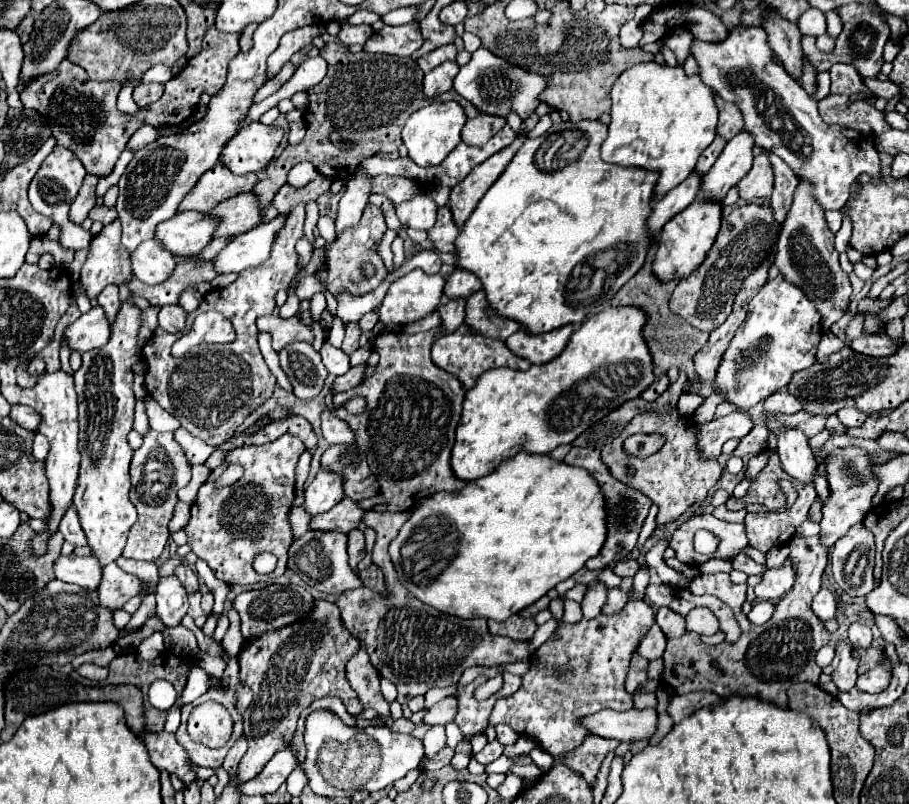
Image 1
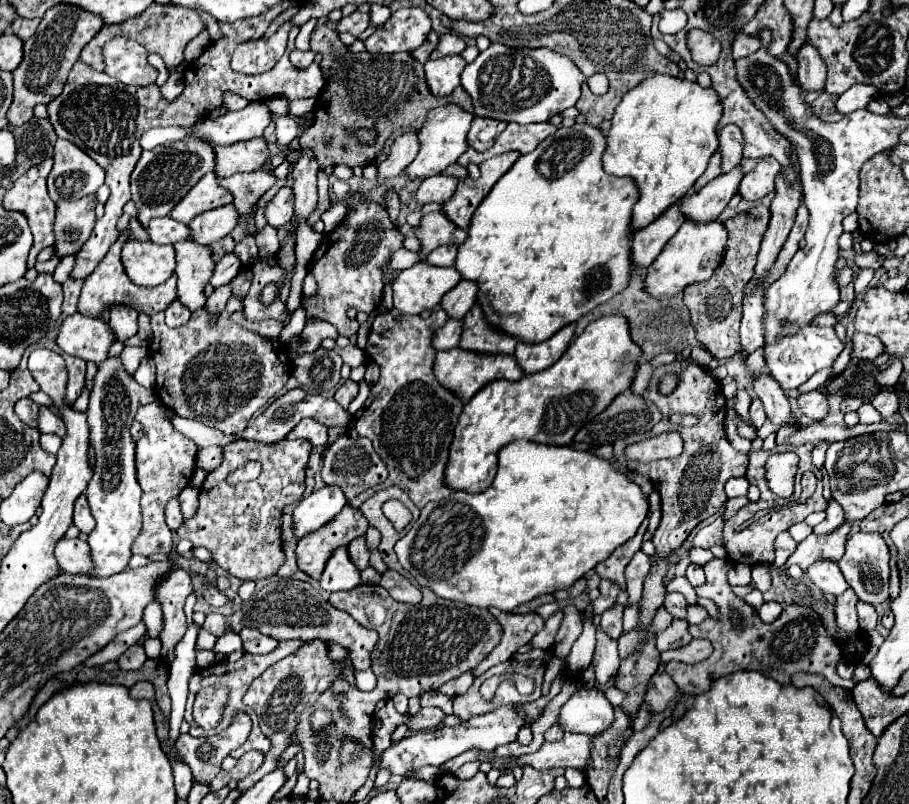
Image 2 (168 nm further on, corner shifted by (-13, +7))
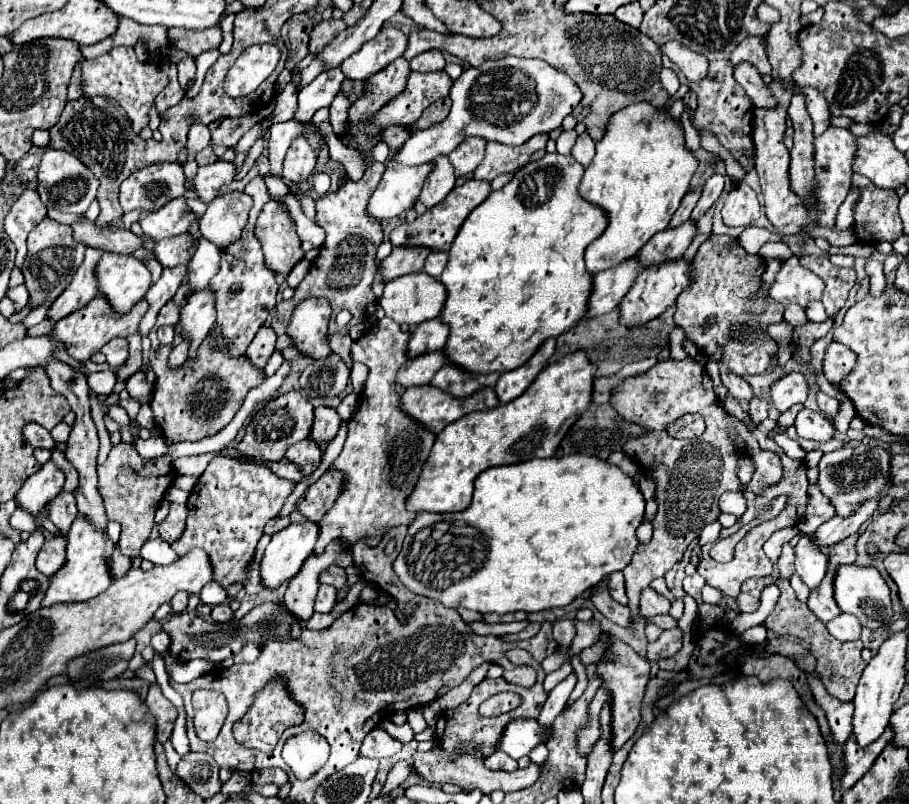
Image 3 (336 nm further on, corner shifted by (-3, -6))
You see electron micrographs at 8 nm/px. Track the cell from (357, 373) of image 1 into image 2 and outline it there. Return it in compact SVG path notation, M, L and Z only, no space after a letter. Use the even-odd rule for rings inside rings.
M347 380L347 382L343 382L343 384L337 388L335 400L337 400L343 408L347 408L349 402L357 396L357 392L359 392L359 384L353 382L353 380Z

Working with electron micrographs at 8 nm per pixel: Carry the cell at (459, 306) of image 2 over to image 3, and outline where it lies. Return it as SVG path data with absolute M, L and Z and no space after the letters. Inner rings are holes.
M439 319L417 325L415 331L411 331L407 343L407 359L439 351L441 345L445 345L445 337L449 337L449 329L445 329L445 325L441 325Z

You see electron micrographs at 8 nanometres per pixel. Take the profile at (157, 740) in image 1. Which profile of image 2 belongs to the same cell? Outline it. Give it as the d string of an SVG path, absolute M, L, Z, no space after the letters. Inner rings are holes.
M237 712L229 728L221 734L207 738L193 738L191 734L181 734L175 742L179 756L189 764L195 780L199 784L209 784L221 770L221 760L235 748L239 748L251 734L251 718L247 712Z

